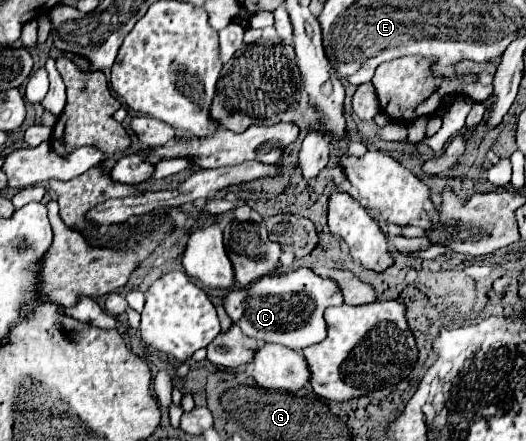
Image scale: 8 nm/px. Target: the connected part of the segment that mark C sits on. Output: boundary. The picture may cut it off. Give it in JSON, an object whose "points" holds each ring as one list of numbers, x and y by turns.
{"points":[[298,268,288,274,276,274,276,276,264,276,258,282,252,282,248,290,230,290,224,298,224,308,226,314,232,318,234,324,242,328,242,332,254,340,262,342,272,342,272,344,282,344,288,346,290,350,304,350,312,344,318,344,326,338,326,322,324,322,324,310,328,306,342,306,344,296,340,294,340,286,332,282,332,278,322,278,310,268]]}

